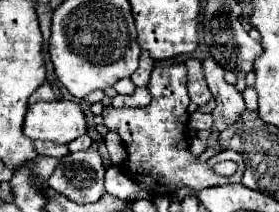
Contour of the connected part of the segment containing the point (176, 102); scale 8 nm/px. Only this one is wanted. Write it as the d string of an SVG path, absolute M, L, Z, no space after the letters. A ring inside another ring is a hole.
M157 63L147 87L153 95L153 99L147 107L141 107L141 109L105 107L101 113L105 119L105 125L115 129L125 143L127 159L121 165L121 169L125 169L125 173L133 181L141 183L153 195L155 193L157 195L173 195L181 187L191 187L193 191L199 191L205 187L213 187L213 185L239 183L241 175L245 171L245 163L237 151L225 149L225 151L213 155L205 163L199 163L189 153L189 137L187 137L189 95L187 95L187 67L185 67L185 63ZM225 159L231 159L237 163L237 173L233 173L231 177L223 177L213 171L213 167Z

